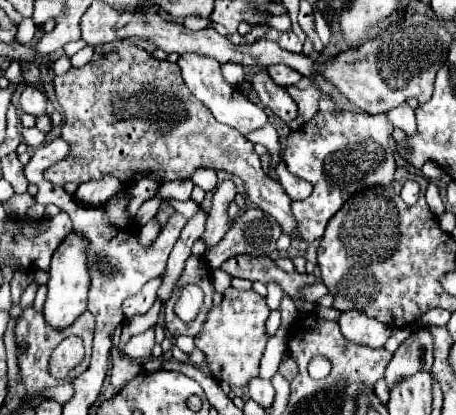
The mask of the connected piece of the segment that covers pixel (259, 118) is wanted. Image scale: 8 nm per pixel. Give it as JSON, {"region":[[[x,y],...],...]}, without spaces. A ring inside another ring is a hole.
{"region":[[[190,52],[190,54],[182,54],[180,60],[178,60],[178,66],[182,70],[182,78],[186,82],[186,86],[190,88],[190,92],[202,102],[206,104],[206,108],[210,108],[210,112],[214,114],[214,118],[222,124],[228,124],[236,130],[240,130],[242,134],[246,132],[252,132],[256,128],[262,128],[262,124],[268,122],[268,116],[266,112],[252,104],[250,100],[244,98],[244,94],[236,88],[232,88],[224,76],[222,76],[222,70],[220,70],[220,62],[210,58],[210,56],[204,56],[204,54],[196,54],[196,52]]]}

